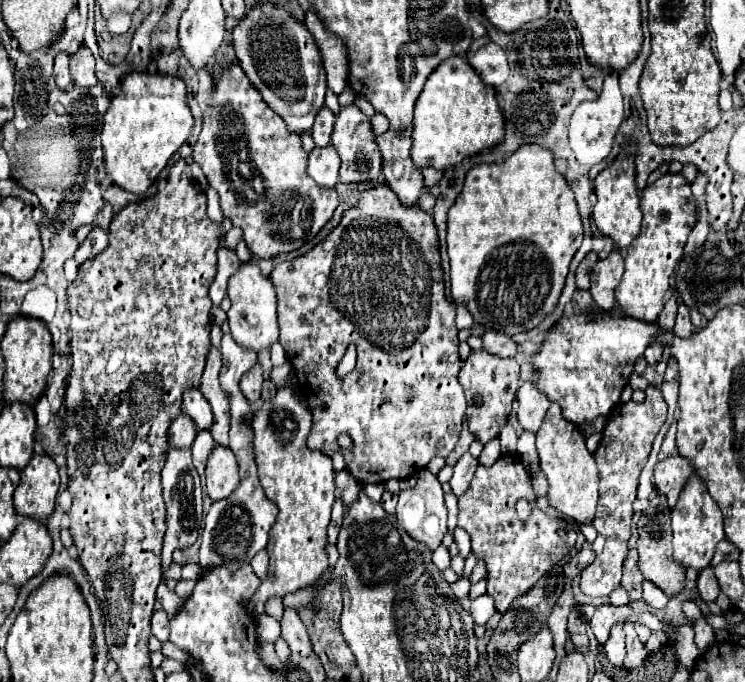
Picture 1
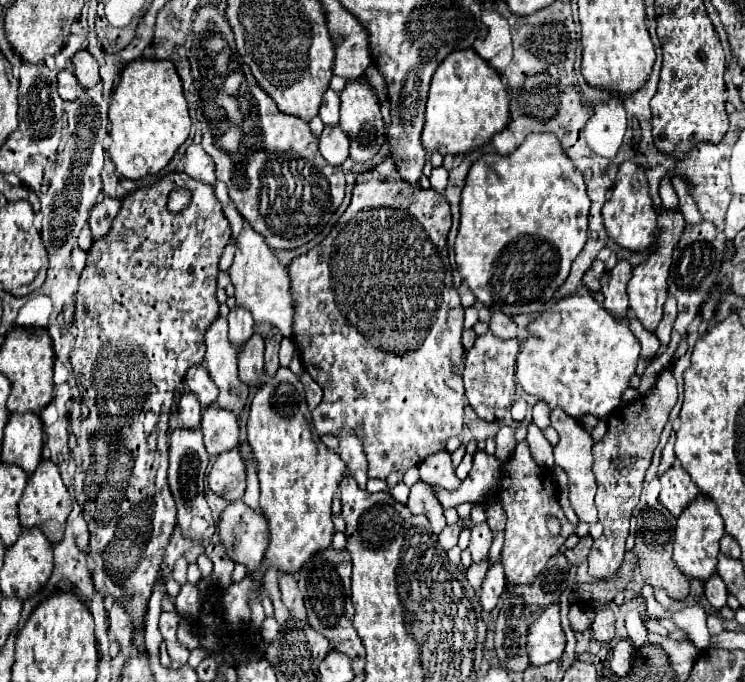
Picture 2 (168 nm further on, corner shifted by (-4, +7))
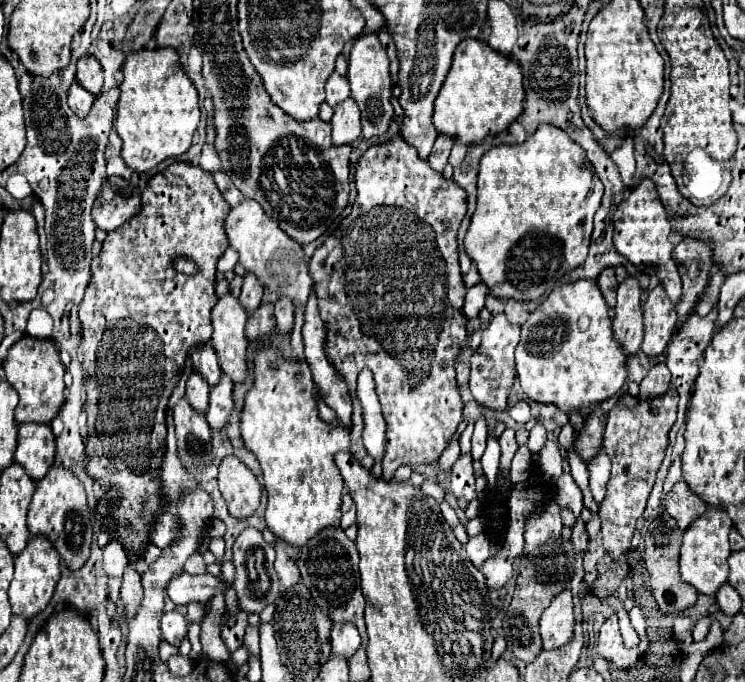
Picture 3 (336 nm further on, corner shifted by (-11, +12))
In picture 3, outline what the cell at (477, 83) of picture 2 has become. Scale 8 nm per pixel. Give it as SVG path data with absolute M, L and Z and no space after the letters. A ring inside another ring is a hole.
M463 40L453 54L451 70L435 100L433 124L439 134L447 134L449 138L453 138L455 144L465 144L465 146L481 144L487 136L495 136L507 130L509 124L517 120L517 116L523 110L523 100L525 100L525 90L523 90L523 74L519 64L509 56L499 56L499 52L489 48L481 40Z

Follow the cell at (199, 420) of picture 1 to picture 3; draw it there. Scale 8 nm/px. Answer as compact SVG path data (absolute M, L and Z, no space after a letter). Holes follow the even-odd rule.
M209 342L203 348L195 348L195 352L191 352L191 360L193 360L193 370L199 372L209 386L215 386L219 382L223 372L217 362L215 350L209 346Z

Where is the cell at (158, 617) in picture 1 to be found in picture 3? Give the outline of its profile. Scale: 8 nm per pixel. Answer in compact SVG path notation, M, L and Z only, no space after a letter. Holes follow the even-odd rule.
M165 612L161 618L161 632L169 644L179 648L187 634L187 620L179 612Z

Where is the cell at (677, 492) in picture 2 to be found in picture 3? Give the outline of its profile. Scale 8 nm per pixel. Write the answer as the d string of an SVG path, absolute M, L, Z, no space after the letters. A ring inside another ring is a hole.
M681 480L665 494L665 510L677 520L679 528L685 530L697 516L707 510L707 504Z

